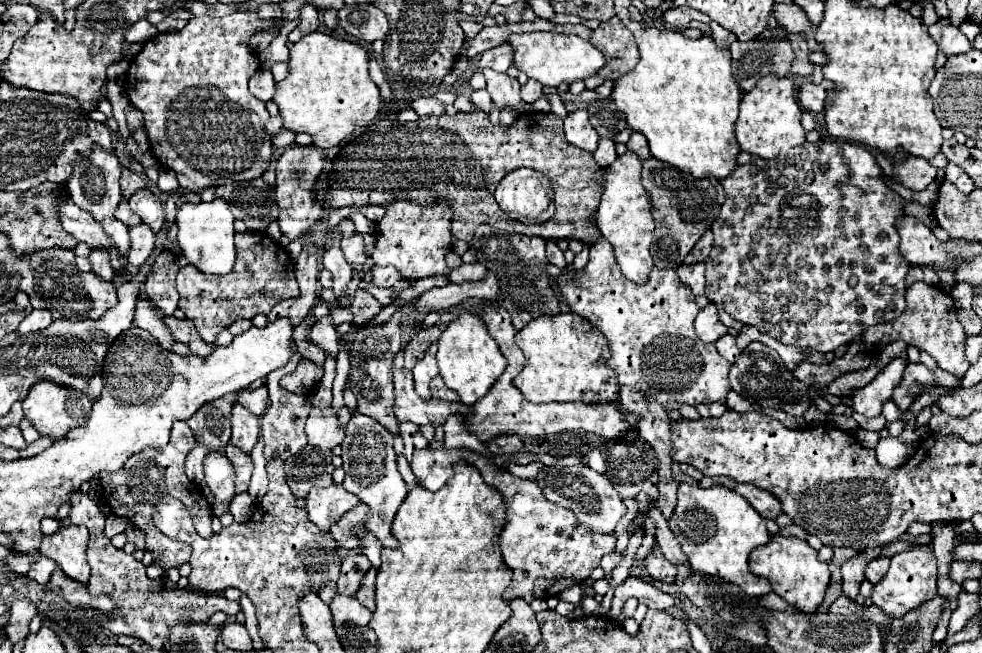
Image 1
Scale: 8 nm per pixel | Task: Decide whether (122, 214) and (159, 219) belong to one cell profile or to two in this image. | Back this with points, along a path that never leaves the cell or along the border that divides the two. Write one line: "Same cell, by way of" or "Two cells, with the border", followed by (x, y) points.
Two cells, with the border (128, 202), (128, 206), (131, 208), (131, 211), (134, 211), (137, 215), (139, 215), (142, 222)

